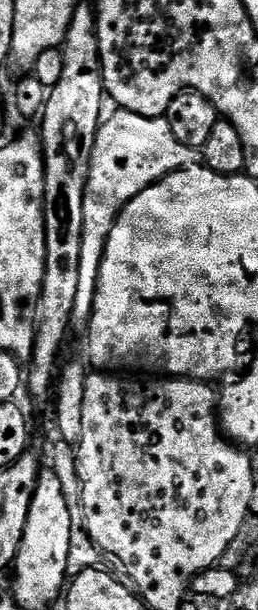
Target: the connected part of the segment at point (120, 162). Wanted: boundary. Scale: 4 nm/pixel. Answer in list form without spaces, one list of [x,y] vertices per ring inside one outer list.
[[[117,109],[102,120],[97,129],[95,147],[91,155],[89,178],[83,199],[83,252],[79,258],[79,288],[75,295],[73,325],[88,326],[93,313],[93,300],[99,279],[99,267],[111,235],[111,227],[117,216],[125,210],[125,204],[155,182],[162,181],[169,173],[198,164],[198,150],[187,147],[175,139],[165,117],[144,117]]]

